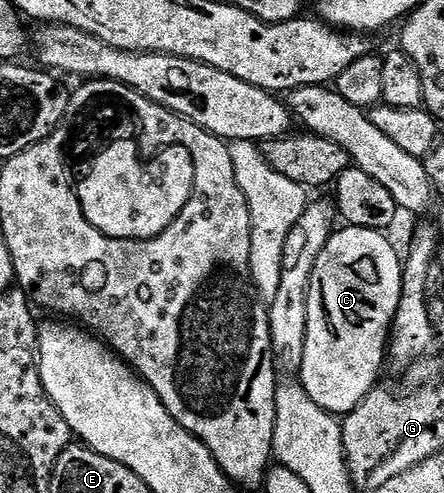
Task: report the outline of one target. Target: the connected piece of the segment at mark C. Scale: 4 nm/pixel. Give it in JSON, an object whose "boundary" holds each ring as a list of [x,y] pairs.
{"boundary":[[[340,227],[331,233],[325,250],[321,250],[321,254],[317,258],[317,266],[313,266],[313,278],[309,286],[309,322],[307,323],[307,337],[305,338],[305,358],[297,376],[303,388],[309,394],[309,398],[313,402],[317,402],[317,406],[321,406],[332,414],[352,412],[365,398],[365,394],[369,394],[369,390],[376,387],[378,380],[375,379],[378,378],[379,371],[383,368],[383,356],[385,360],[389,352],[391,325],[395,323],[397,306],[403,297],[403,260],[401,259],[401,252],[399,256],[398,250],[385,237],[386,235],[383,232],[374,232],[368,228]]]}

